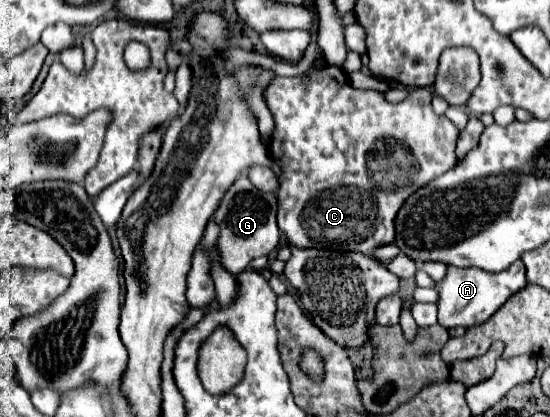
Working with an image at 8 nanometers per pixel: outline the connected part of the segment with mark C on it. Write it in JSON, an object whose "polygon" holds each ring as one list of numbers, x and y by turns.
{"polygon":[[324,66,316,72,312,72,306,82,300,76,294,76,294,78,276,76,272,80,272,84,266,88,264,96,266,96,266,104,272,112,272,116,276,120,276,132,268,140,268,152,284,170,284,174,280,176,280,188,278,188,278,228,280,228,280,232,286,234,288,244,292,244,296,248,332,248,334,246,340,250,352,250,352,252,372,256,372,252,378,246,390,244,394,240,394,218,396,218,396,212,400,210,400,204,404,204,404,200,412,192,416,192,416,188,422,188,426,180,432,180,438,174,442,176,444,172,448,172,448,168,453,168,457,162,455,150,460,131,446,116,438,116,432,112,430,88,410,90,406,100,402,100,398,104,390,104,384,100,382,92,352,88,346,72,342,68]]}

